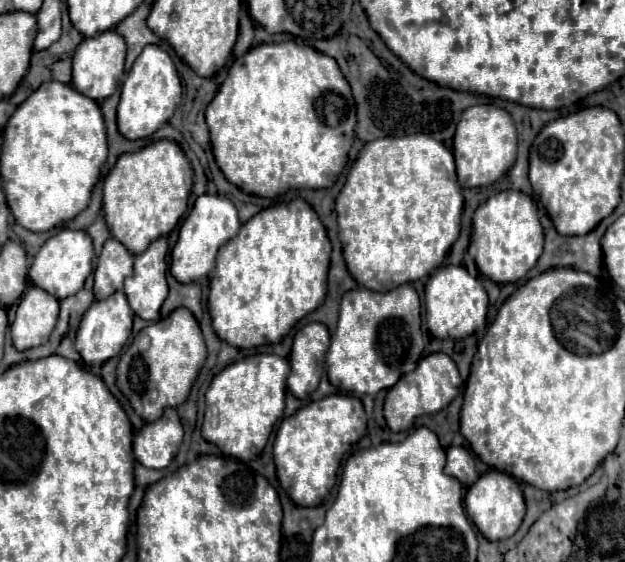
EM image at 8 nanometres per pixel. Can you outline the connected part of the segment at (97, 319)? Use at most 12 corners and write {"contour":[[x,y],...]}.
{"contour":[[116,291],[94,301],[76,333],[84,363],[102,365],[132,333],[132,309]]}

